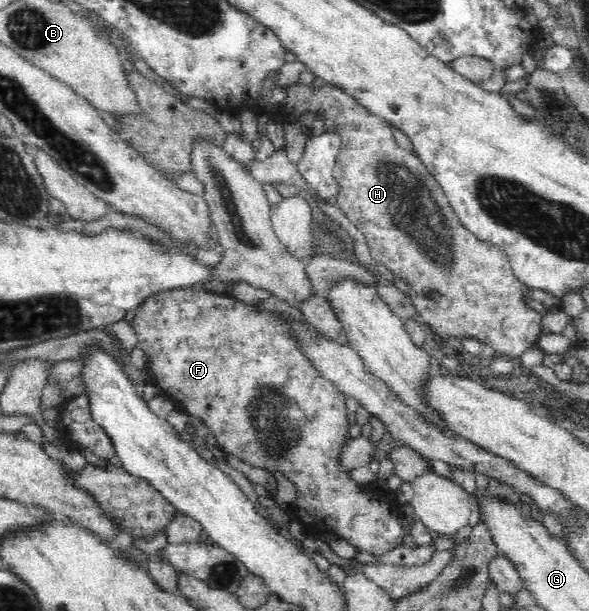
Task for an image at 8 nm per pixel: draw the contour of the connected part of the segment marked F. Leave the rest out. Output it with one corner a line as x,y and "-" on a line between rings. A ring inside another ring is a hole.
198,287
175,288
165,290
164,292
155,293
149,296
138,308
135,309
135,317
131,321
133,329
136,331
138,339
138,347
143,349
148,357
148,371
152,383
161,389
160,393
163,397
173,397
176,401
176,407
180,408
187,415
194,415
203,420
203,423
209,429
210,434
214,435
225,451
242,459
245,463
263,469
277,469
283,471
285,477
289,479
296,488
297,499
293,502
295,509
293,520
297,520
306,530
308,537
318,539
318,536
336,533
337,537
341,537
355,547
357,552
372,553
379,556
395,547
403,545
403,537
407,534
401,526
400,515
403,506
397,501
396,493
386,492
379,488
378,482
363,485
360,487
351,476
348,469
342,467
339,461
340,453
345,447
349,438
347,431
351,426
349,424
348,411
346,408
346,395
341,393
337,386
323,377
318,369
310,362
305,353
302,353
298,344
298,339
290,331
290,327
276,317
276,314
267,311
258,312
255,308
256,303
247,304
237,300
233,295
217,293
213,291
205,291

